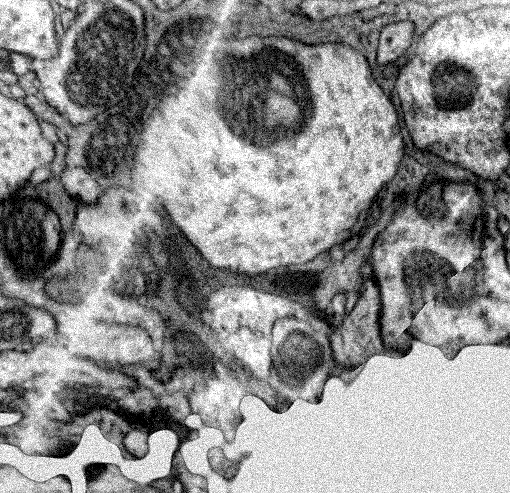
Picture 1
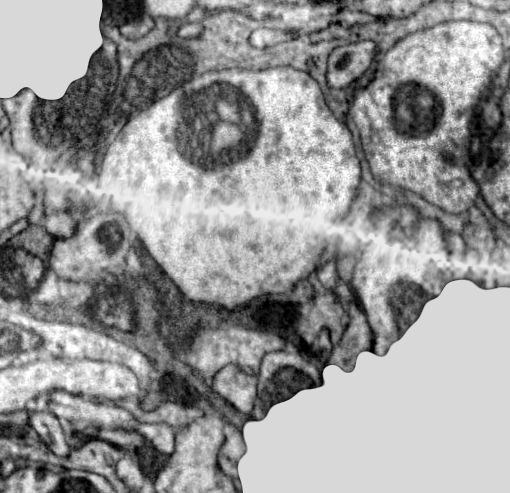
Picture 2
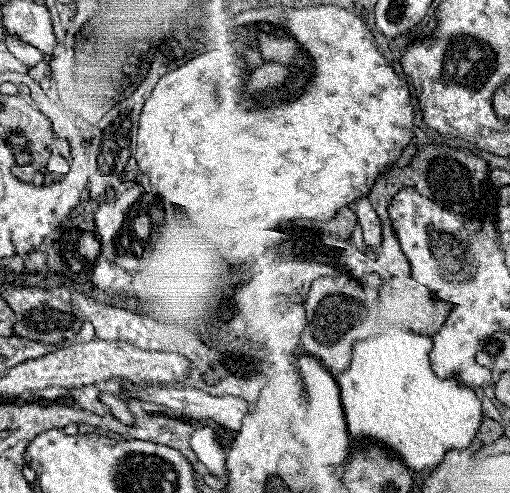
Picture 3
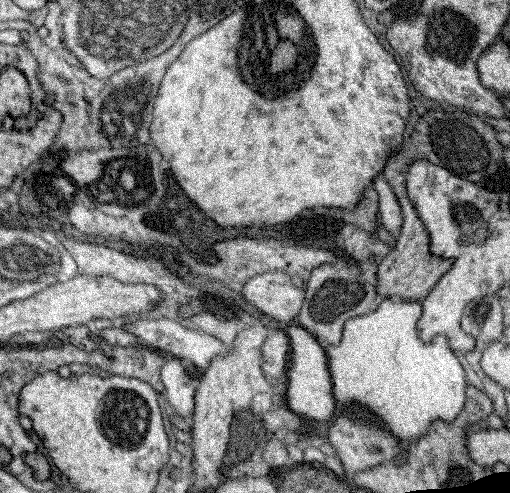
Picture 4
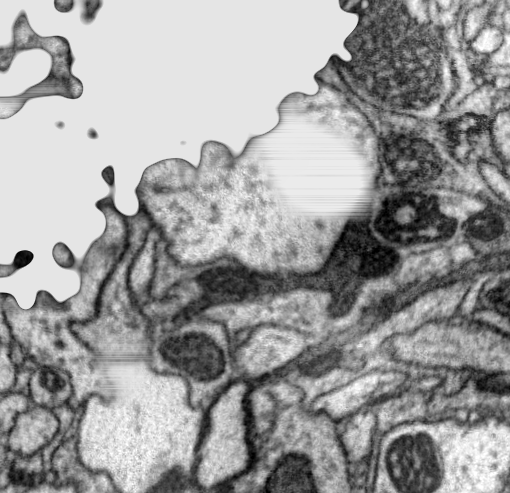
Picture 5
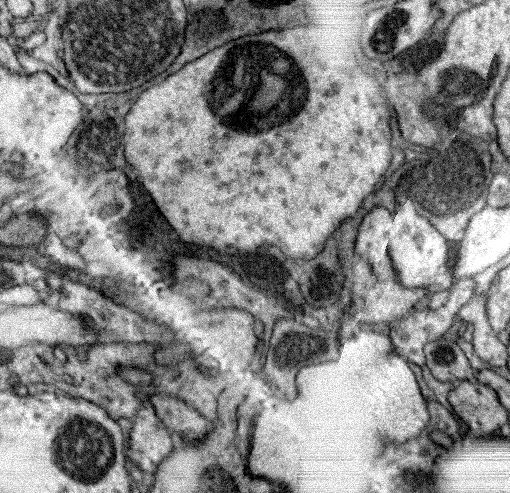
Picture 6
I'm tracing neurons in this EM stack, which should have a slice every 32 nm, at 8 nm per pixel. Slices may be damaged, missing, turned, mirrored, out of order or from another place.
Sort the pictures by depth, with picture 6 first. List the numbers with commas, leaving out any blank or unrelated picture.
6, 5, 4, 3, 2, 1

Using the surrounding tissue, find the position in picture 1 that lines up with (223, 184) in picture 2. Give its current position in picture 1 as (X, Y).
(281, 165)

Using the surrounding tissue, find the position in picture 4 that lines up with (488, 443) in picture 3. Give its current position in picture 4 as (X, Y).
(475, 419)

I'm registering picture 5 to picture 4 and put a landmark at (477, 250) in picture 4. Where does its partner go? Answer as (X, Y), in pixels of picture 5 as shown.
(50, 320)

